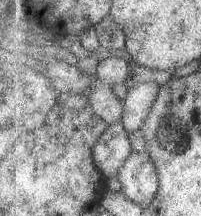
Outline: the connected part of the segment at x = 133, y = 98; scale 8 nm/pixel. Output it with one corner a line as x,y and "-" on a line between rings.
135,82
127,97
123,100
123,119
121,123
129,134
140,131
149,117
155,99
158,97
160,87
152,82

